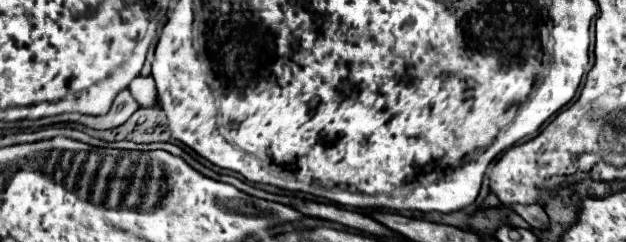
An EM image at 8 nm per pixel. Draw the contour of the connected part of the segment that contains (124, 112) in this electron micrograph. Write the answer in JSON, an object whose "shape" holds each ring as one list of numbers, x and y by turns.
{"shape":[[124,88,108,114,104,116,84,116,84,114,60,114,60,116,50,116,50,122,44,122,40,126,52,126,52,124,82,124,82,126,88,126,88,128,94,128,94,130,108,130,108,128,116,128,120,124,126,122,126,118,130,118,136,110,140,108,140,104,132,98,130,90]]}

